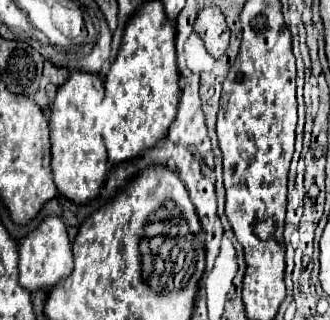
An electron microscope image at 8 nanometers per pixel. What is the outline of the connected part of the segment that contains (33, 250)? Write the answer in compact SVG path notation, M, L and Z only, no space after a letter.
M47 215L37 229L19 241L19 283L27 291L51 289L57 281L65 279L73 269L71 241L65 223L57 215Z

